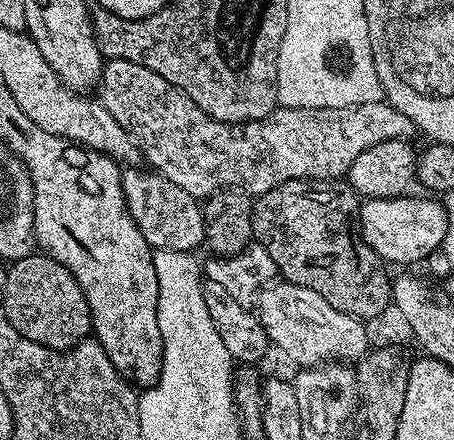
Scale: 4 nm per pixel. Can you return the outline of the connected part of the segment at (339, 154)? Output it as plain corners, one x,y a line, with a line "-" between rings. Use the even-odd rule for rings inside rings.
121,58
105,61
99,90
100,105
105,106
110,116
114,116
114,120
118,120
118,124
131,133
139,149
140,146
144,149
145,156
152,164
150,166
197,200
207,199
229,188
249,196
259,196
295,178
340,180
347,175
350,164
366,152
366,148
374,148
374,144
395,138
412,140
418,134
416,125
396,106
384,100
346,108
277,108
253,122
219,122
202,112
202,108
198,108
198,104
194,104
194,100
190,100
190,96
182,93
177,86
171,86
165,78
158,76
158,72
150,72
150,68
142,68
142,64

